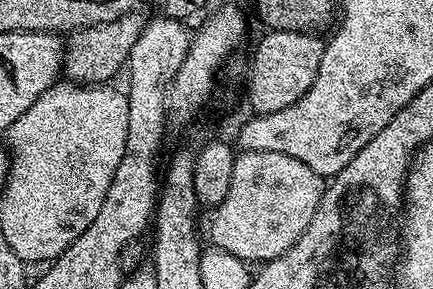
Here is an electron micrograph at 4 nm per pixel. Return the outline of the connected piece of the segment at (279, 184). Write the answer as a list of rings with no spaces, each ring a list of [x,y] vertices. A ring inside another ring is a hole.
[[[240,151],[232,160],[230,189],[226,197],[207,212],[208,239],[212,242],[209,244],[215,250],[230,253],[249,265],[263,265],[270,259],[276,259],[292,248],[302,233],[306,233],[306,225],[310,225],[318,209],[325,186],[325,176],[314,173],[310,165],[302,165],[302,161],[294,157],[286,157],[286,153]]]

